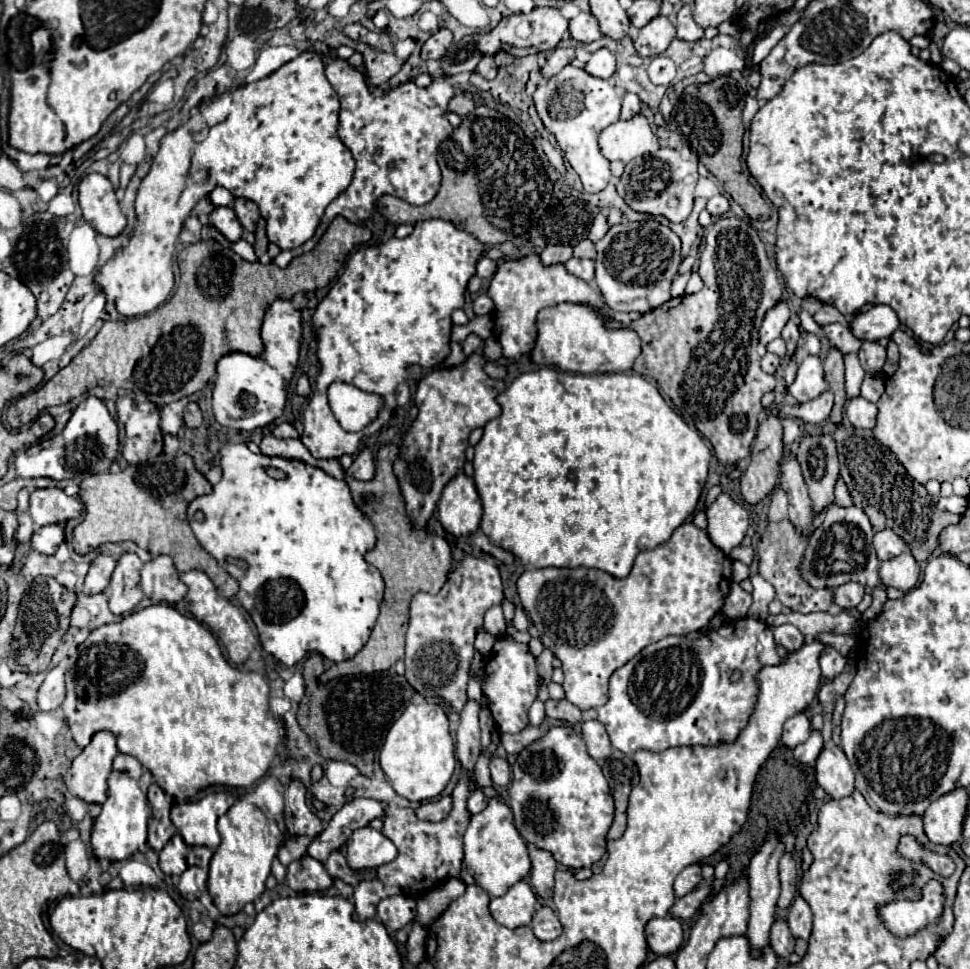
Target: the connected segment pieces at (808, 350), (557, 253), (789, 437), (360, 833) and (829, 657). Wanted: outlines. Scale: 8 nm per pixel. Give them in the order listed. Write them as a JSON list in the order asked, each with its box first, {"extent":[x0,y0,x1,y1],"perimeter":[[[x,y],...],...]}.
[{"extent":[800,333,820,355],"perimeter":[[[806,333],[802,339],[800,339],[800,349],[806,353],[806,355],[818,355],[820,351],[820,341],[816,335],[812,333]]]},{"extent":[540,245,572,267],"perimeter":[[[548,245],[540,253],[540,261],[546,267],[558,265],[558,263],[566,263],[570,257],[572,257],[572,247],[564,247],[564,245]]]},{"extent":[782,417,802,447],"perimeter":[[[782,417],[782,425],[784,425],[784,445],[790,447],[802,435],[802,429],[798,421],[792,417]]]},{"extent":[346,827,396,869],"perimeter":[[[372,827],[356,829],[346,843],[346,861],[350,869],[374,869],[396,857],[394,843]]]},{"extent":[820,645,848,679],"perimeter":[[[824,645],[822,653],[820,653],[820,669],[822,669],[822,675],[826,679],[834,679],[844,669],[846,659],[848,657],[842,655],[842,653],[838,653],[832,645]]]}]

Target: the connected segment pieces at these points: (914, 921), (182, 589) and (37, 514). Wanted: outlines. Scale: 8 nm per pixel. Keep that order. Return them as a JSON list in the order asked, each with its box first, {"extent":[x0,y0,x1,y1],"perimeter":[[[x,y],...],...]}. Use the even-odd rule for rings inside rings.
[{"extent":[880,881,944,937],"perimeter":[[[930,881],[922,889],[922,897],[918,901],[894,901],[880,907],[880,915],[887,929],[896,937],[908,937],[923,929],[924,925],[936,923],[944,901],[940,893],[940,883]]]},{"extent":[140,555,186,603],"perimeter":[[[158,555],[144,563],[140,587],[152,603],[178,603],[186,595],[186,585],[180,581],[172,559],[168,555]]]},{"extent":[30,489,82,527],"perimeter":[[[36,489],[30,495],[30,515],[38,527],[62,523],[78,517],[80,513],[82,501],[78,497],[68,497],[62,489]]]}]

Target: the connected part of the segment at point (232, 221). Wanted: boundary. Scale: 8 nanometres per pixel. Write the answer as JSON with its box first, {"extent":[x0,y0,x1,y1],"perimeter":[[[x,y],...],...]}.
{"extent":[210,207,242,243],"perimeter":[[[216,207],[210,215],[210,225],[214,225],[230,243],[242,239],[242,225],[236,219],[236,213],[230,207]]]}

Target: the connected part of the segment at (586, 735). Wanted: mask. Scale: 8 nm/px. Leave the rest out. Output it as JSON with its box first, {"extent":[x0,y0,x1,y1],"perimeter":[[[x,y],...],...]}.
{"extent":[582,721,612,759],"perimeter":[[[584,721],[582,723],[582,739],[584,739],[592,759],[606,759],[612,753],[608,733],[600,721]]]}

